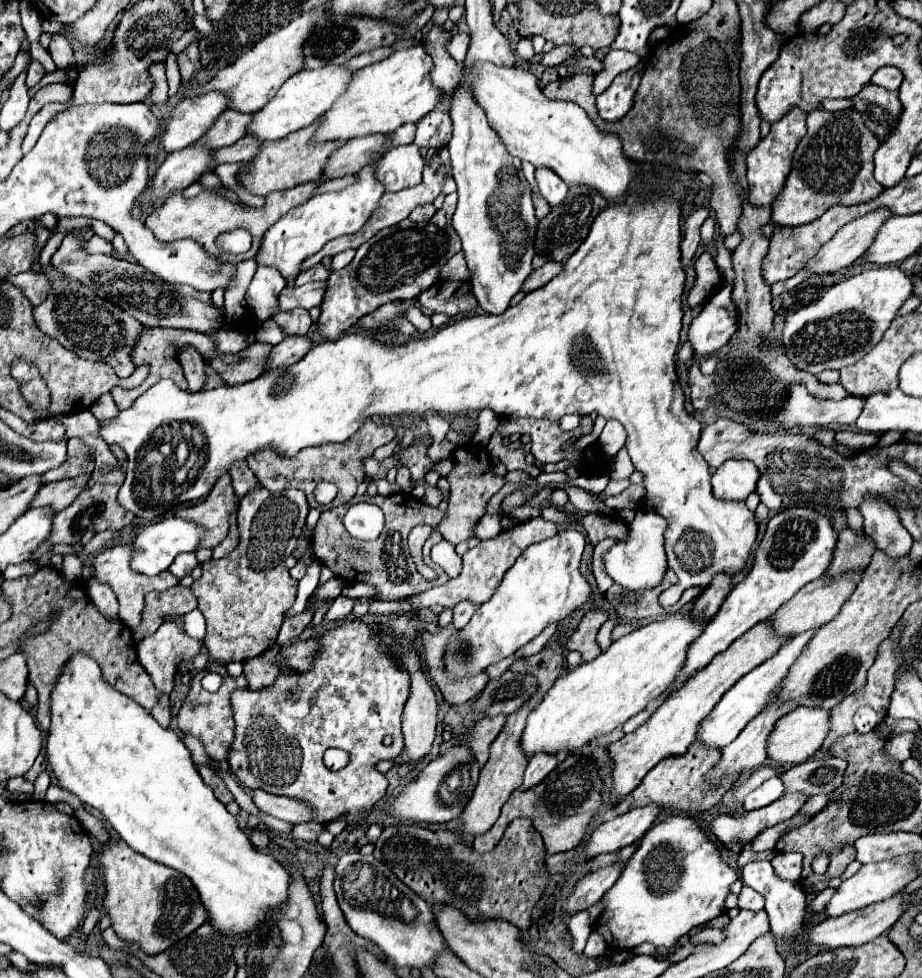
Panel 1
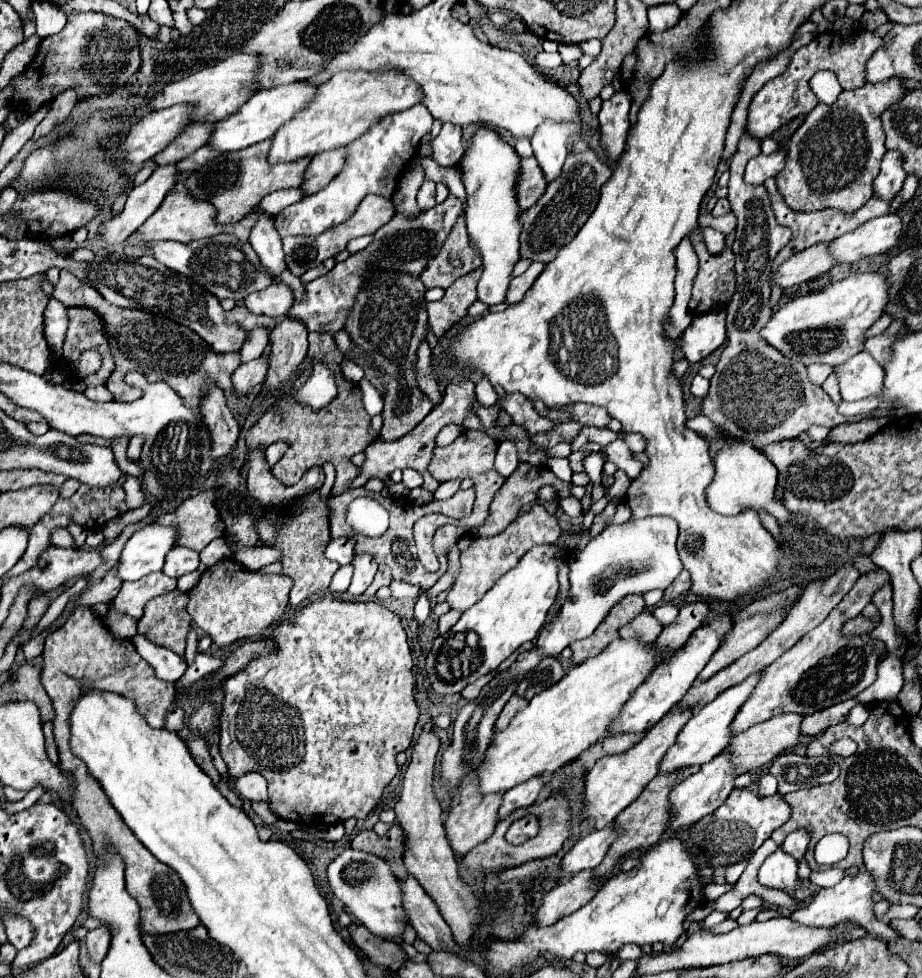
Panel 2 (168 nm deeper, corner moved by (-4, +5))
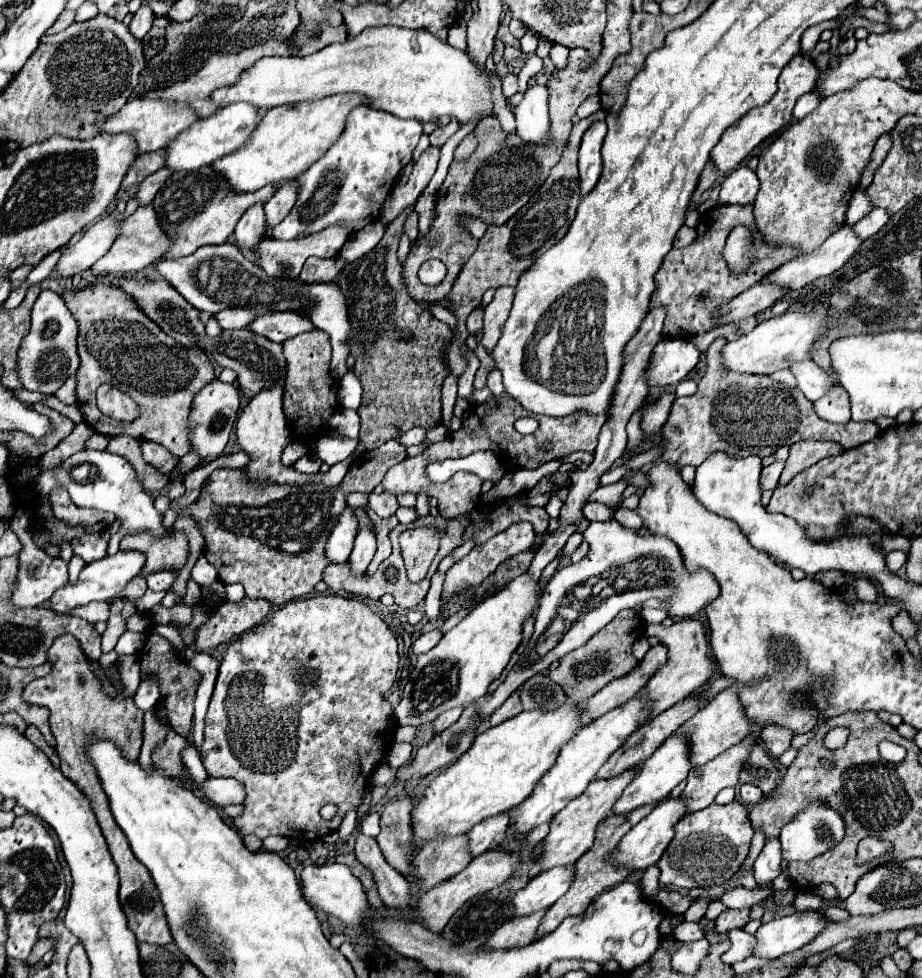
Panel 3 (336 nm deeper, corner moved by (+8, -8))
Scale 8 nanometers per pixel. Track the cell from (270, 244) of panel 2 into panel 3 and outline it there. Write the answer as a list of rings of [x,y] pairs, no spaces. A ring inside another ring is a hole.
[[[257,203],[245,211],[245,215],[239,219],[235,227],[235,239],[239,245],[255,249],[257,241],[265,237],[265,211],[263,203]]]

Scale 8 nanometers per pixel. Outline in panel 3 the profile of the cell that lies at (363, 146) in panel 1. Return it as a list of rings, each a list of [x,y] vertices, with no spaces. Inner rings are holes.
[[[291,181],[283,185],[267,203],[265,203],[265,213],[267,213],[267,227],[275,227],[281,219],[287,217],[287,213],[293,209],[297,201],[297,183]]]

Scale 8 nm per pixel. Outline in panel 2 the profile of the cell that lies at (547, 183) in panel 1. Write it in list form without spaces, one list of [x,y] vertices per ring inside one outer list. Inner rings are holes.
[[[543,124],[531,140],[539,168],[549,184],[561,176],[567,158],[565,140],[569,138],[569,132],[577,132],[577,128],[569,128],[569,124]]]

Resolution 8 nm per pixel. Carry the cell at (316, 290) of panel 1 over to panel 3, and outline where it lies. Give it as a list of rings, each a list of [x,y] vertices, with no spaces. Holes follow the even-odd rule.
[[[225,309],[223,313],[213,315],[221,329],[245,329],[249,327],[249,321],[253,321],[255,313],[249,313],[247,309]]]

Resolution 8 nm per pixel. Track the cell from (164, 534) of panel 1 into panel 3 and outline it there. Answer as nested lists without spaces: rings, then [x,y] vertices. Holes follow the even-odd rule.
[[[119,551],[119,553],[109,555],[101,561],[87,563],[83,567],[83,571],[79,573],[79,579],[77,579],[75,585],[67,583],[65,587],[59,587],[53,593],[53,597],[49,599],[51,601],[51,611],[69,613],[75,607],[87,605],[91,601],[111,601],[111,597],[115,597],[133,577],[137,577],[141,573],[141,569],[143,569],[143,553],[137,553],[137,551]]]

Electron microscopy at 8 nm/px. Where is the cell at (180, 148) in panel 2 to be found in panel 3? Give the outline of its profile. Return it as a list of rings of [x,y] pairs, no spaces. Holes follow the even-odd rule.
[[[163,149],[161,151],[157,151],[157,153],[143,153],[143,155],[139,155],[135,161],[133,161],[133,165],[129,167],[129,173],[125,175],[125,179],[123,179],[123,183],[121,183],[121,189],[125,191],[125,189],[131,189],[131,187],[135,187],[135,185],[139,185],[145,177],[149,177],[151,173],[155,173],[157,169],[161,169],[163,167]]]

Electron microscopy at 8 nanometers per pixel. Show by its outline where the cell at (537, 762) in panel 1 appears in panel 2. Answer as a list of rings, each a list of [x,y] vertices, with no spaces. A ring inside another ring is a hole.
[[[539,774],[539,776],[533,776],[531,780],[525,780],[525,782],[513,786],[511,790],[507,790],[503,796],[503,804],[499,808],[499,818],[509,816],[515,808],[533,804],[537,800],[539,792],[543,790],[543,786],[545,786],[545,782],[543,782],[543,776]]]

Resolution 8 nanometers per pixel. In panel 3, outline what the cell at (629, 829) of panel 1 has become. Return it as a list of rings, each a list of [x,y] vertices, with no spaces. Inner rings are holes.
[[[555,867],[529,881],[527,887],[519,889],[513,897],[513,917],[527,917],[535,911],[549,909],[569,889],[575,867]]]

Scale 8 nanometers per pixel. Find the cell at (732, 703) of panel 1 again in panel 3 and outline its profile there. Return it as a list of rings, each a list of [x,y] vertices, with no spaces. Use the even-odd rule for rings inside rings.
[[[671,735],[643,765],[643,771],[639,769],[639,773],[633,777],[633,781],[627,785],[627,789],[623,791],[623,795],[617,799],[617,803],[613,805],[613,815],[627,815],[643,805],[651,805],[651,803],[661,803],[669,797],[671,789],[675,785],[679,785],[681,781],[687,779],[687,773],[691,769],[691,761],[689,761],[689,743],[683,737],[675,737]]]

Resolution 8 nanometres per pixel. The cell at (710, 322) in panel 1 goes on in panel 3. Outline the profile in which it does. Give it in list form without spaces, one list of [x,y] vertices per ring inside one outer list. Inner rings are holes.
[[[661,339],[655,349],[653,357],[647,365],[645,381],[649,387],[665,387],[677,385],[685,379],[685,375],[697,365],[699,351],[689,339]]]

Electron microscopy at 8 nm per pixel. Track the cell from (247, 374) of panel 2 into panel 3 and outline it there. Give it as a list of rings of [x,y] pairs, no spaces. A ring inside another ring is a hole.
[[[211,381],[201,389],[201,393],[197,393],[189,415],[189,443],[191,449],[199,455],[201,465],[211,463],[219,455],[223,455],[223,449],[235,427],[237,411],[239,411],[239,389],[233,383]]]

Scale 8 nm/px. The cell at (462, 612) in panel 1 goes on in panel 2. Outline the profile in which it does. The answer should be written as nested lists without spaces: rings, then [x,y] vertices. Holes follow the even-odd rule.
[[[449,610],[447,614],[443,614],[443,616],[439,618],[437,634],[445,634],[451,626],[455,626],[455,624],[457,624],[457,620],[461,618],[461,614],[463,614],[463,612],[459,612],[459,610]]]

